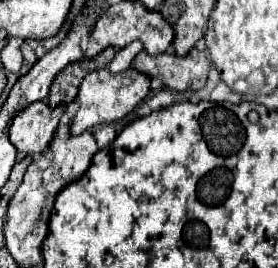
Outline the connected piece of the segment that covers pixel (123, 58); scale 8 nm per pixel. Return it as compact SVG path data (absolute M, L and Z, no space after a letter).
M134 41L134 43L130 43L128 47L120 49L120 51L116 53L114 61L108 65L108 71L114 75L114 73L120 73L120 71L130 69L130 63L132 63L132 59L138 55L140 49L142 49L142 43L138 43L138 41Z

